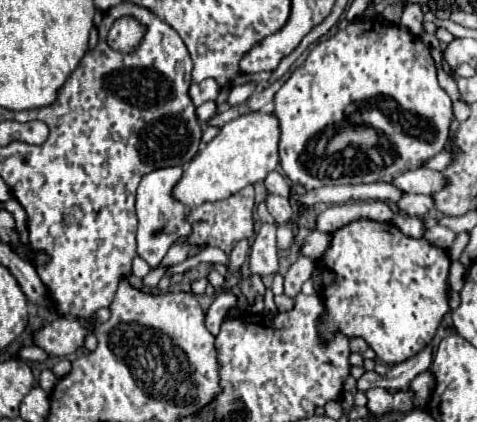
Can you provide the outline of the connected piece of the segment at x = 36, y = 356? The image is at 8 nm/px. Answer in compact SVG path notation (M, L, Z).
M38 346L22 347L19 357L31 362L43 362L48 358L48 354Z

